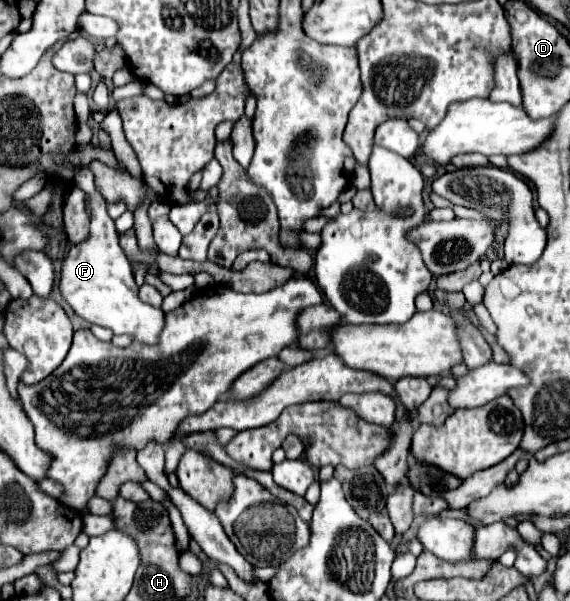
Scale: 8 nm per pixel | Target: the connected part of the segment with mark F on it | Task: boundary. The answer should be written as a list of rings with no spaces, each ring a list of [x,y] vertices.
[[[80,169],[74,175],[74,187],[86,193],[90,207],[90,237],[72,247],[64,259],[60,275],[62,297],[70,303],[74,313],[88,323],[108,327],[114,335],[130,335],[132,341],[140,345],[156,345],[166,323],[164,311],[140,301],[130,261],[118,245],[118,233],[108,215],[106,199],[94,183],[94,173],[90,169]]]

